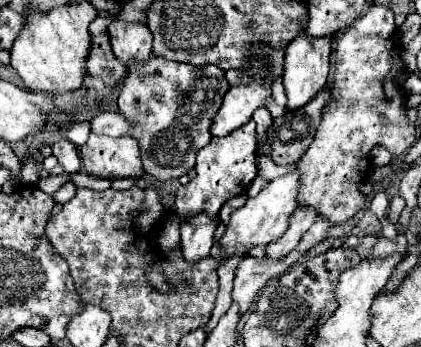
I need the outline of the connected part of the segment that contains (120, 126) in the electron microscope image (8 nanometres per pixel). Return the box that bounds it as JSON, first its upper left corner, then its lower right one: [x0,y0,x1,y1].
[91,111,133,137]

